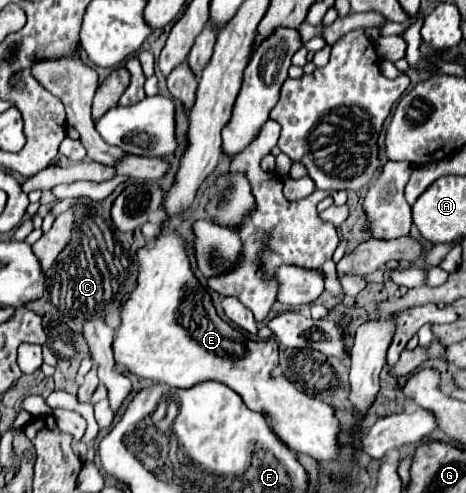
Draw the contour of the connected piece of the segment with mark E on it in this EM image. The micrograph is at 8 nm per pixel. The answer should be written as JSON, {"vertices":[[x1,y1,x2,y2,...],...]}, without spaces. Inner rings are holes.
{"vertices":[[165,225,163,235,157,239,153,249,139,249,139,263,141,269,137,277,137,287,121,309,121,327,117,329,113,343,115,361,127,367,137,377,159,381,177,389,189,389,205,381,219,381,229,389,233,389,235,393,239,393,239,397,251,411,263,413,269,419,271,431,279,437,279,441,285,447,289,447,295,453,307,453,313,459,331,461,339,451,337,447,339,423,333,415,333,409,327,403,295,389,283,375,277,377,273,373,279,361,279,353,275,351,277,343,273,339,251,341,247,335,233,329,231,323,219,319,207,289,203,289,199,281,195,281,193,277,183,239,173,231,169,231],[181,319,189,319,189,329,181,325]]}

